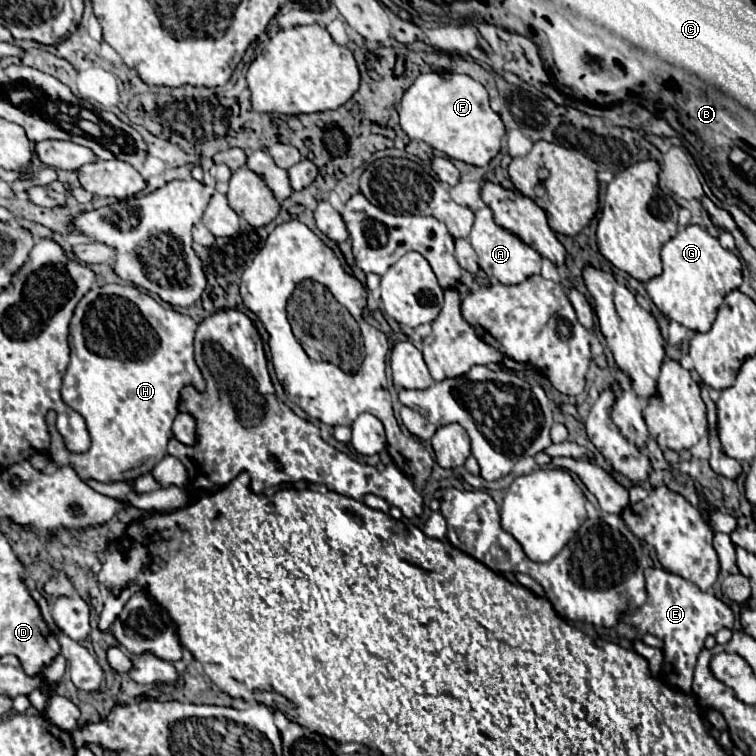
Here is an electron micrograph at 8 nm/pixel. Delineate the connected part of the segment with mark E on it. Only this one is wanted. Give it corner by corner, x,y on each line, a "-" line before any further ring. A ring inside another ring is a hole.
647,568
645,582
649,598
641,608
629,612
627,618
633,622
637,632
649,632
663,640
663,666
659,680
679,692
689,694
697,654
705,646
705,638
709,634
717,634
721,628
733,628
733,612
715,594
703,592
695,584
681,580
681,576
665,572
663,568

